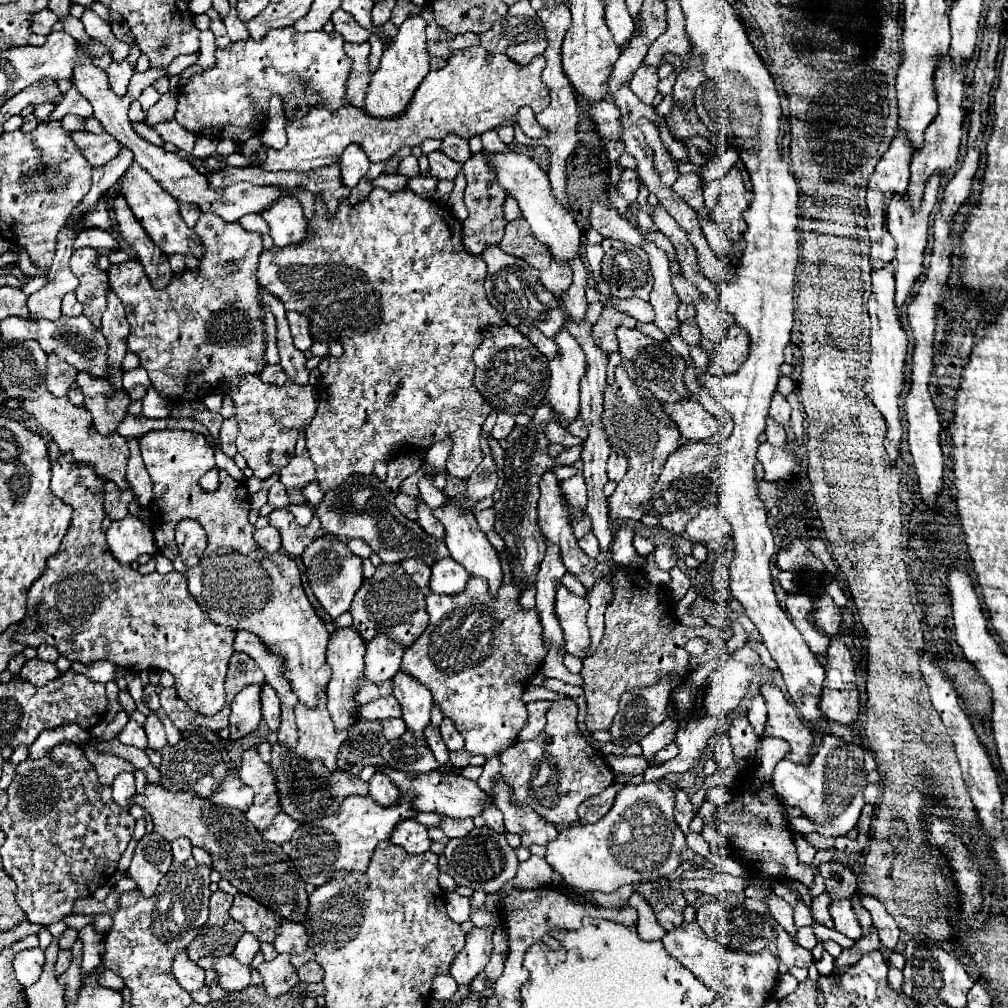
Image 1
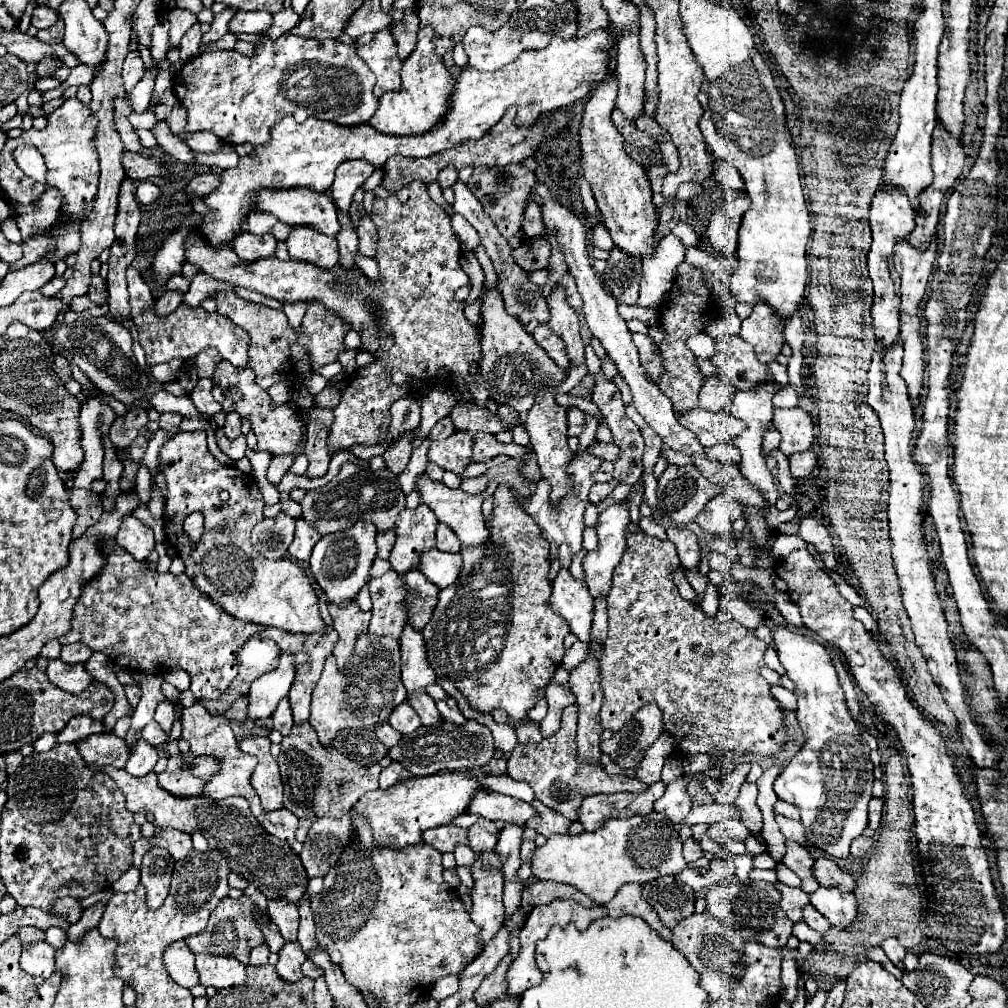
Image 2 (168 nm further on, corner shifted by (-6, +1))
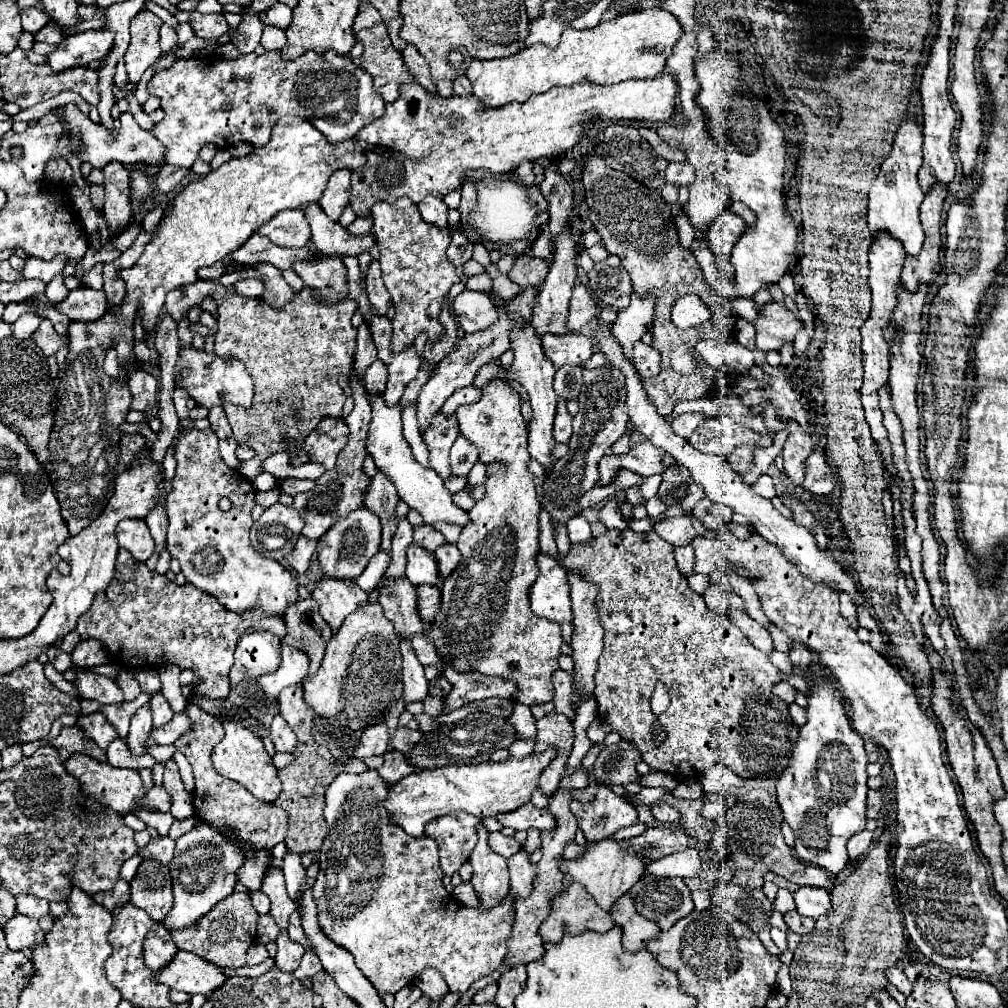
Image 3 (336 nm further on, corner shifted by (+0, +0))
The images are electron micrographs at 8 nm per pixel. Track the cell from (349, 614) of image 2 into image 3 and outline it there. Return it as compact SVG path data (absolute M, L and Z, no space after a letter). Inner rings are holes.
M321 577L313 589L313 599L319 603L321 617L335 633L347 615L351 615L359 605L367 603L369 595L357 587L355 579Z

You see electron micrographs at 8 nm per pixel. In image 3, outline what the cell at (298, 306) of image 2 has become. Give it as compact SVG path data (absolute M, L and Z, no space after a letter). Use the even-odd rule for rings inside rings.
M259 263L255 265L261 271L261 281L265 285L263 291L263 301L269 303L271 307L283 307L285 303L293 301L293 289L287 285L287 281L283 279L281 271L277 267L273 267L271 263Z

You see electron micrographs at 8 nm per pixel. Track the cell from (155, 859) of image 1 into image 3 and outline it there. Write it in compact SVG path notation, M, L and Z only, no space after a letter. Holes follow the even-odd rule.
M145 859L131 881L131 903L145 909L153 921L165 919L173 905L171 875L163 863Z

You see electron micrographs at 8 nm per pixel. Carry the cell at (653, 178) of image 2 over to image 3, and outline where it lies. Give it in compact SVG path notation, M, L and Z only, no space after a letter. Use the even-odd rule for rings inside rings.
M687 161L685 163L669 163L665 177L667 177L667 183L691 185L695 181L695 169Z

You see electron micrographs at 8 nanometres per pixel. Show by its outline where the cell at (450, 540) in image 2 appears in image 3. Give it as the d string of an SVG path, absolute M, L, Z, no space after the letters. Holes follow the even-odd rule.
M445 543L435 551L435 559L437 559L437 571L441 573L441 581L445 581L451 575L451 571L455 571L455 567L461 559L461 553L455 545Z

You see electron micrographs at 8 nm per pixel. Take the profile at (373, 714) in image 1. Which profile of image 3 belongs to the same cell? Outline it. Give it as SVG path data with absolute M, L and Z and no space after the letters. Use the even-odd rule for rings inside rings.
M397 727L395 737L393 737L393 749L409 755L409 751L419 743L421 737L423 737L421 731L411 731L407 727Z

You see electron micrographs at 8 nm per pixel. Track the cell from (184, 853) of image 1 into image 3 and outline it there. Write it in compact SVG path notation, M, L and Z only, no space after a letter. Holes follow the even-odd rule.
M155 837L155 839L151 839L149 841L149 845L145 847L145 849L141 849L139 853L147 859L157 859L157 861L161 861L163 865L167 865L171 859L173 859L173 851L175 851L175 841L173 839L169 839L169 837Z

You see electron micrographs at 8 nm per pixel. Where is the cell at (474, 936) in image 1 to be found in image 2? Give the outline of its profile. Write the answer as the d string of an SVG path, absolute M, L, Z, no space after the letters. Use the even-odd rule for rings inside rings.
M475 862L471 874L475 880L471 920L479 926L477 938L485 946L503 928L503 874L499 870L485 870L481 862Z

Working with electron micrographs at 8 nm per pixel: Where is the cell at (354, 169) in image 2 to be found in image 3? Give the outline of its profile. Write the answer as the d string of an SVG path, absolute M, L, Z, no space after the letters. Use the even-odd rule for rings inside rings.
M339 169L329 179L327 189L323 191L323 197L319 201L319 207L325 211L325 215L331 221L337 221L341 217L343 209L347 207L349 187L351 187L351 171L349 169Z

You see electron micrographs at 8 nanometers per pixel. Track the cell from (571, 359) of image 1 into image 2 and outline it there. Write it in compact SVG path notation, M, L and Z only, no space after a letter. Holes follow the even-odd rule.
M557 286L549 294L547 302L549 302L549 310L551 310L549 326L565 342L571 366L583 366L585 354L583 354L583 340L579 336L579 320L577 320L575 310L567 304L563 288Z

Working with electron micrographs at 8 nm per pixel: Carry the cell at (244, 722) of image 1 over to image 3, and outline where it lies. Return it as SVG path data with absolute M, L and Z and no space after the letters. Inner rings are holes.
M283 645L283 659L279 669L275 673L261 675L259 685L263 687L269 699L275 699L283 687L301 683L307 677L307 669L309 669L309 657L305 655L305 651Z

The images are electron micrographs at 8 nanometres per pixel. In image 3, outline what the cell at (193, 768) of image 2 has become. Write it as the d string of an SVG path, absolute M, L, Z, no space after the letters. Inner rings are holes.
M153 787L149 793L145 793L145 809L153 813L167 813L171 807L169 795L163 787Z

